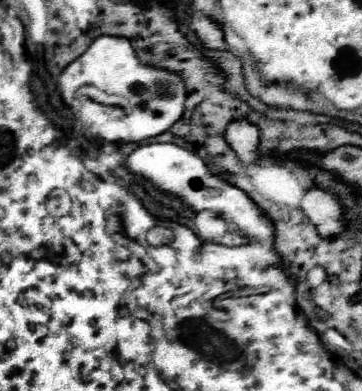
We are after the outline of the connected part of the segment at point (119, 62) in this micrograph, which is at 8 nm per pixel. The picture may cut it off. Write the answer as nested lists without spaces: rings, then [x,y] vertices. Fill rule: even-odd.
[[[122,36],[96,38],[90,44],[90,48],[62,72],[58,80],[58,90],[64,102],[72,106],[72,110],[76,110],[86,136],[100,138],[104,154],[116,152],[118,142],[138,144],[142,140],[154,138],[170,130],[170,126],[174,126],[184,116],[184,102],[186,102],[184,80],[174,72],[142,64],[136,50],[132,48],[132,42]],[[84,84],[94,84],[108,94],[126,98],[128,100],[126,108],[104,106],[90,100],[88,96],[78,96],[78,90]]]

